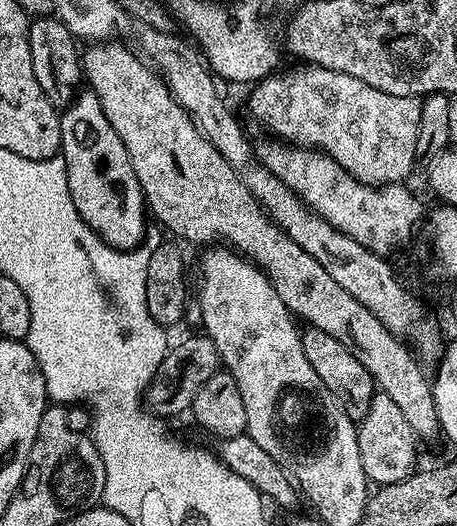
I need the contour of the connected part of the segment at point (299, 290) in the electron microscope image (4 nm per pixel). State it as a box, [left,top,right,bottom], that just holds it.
[83,42,441,441]

